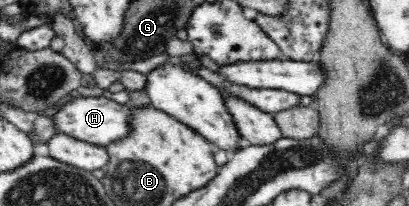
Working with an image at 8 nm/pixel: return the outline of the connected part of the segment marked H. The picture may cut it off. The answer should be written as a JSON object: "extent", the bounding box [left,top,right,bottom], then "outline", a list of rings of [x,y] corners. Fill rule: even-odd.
{"extent":[53,95,134,147],"outline":[[[73,95],[53,114],[60,133],[70,135],[83,142],[107,147],[118,141],[125,141],[134,130],[134,111],[131,105],[119,104],[112,99],[99,97],[82,97]]]}

